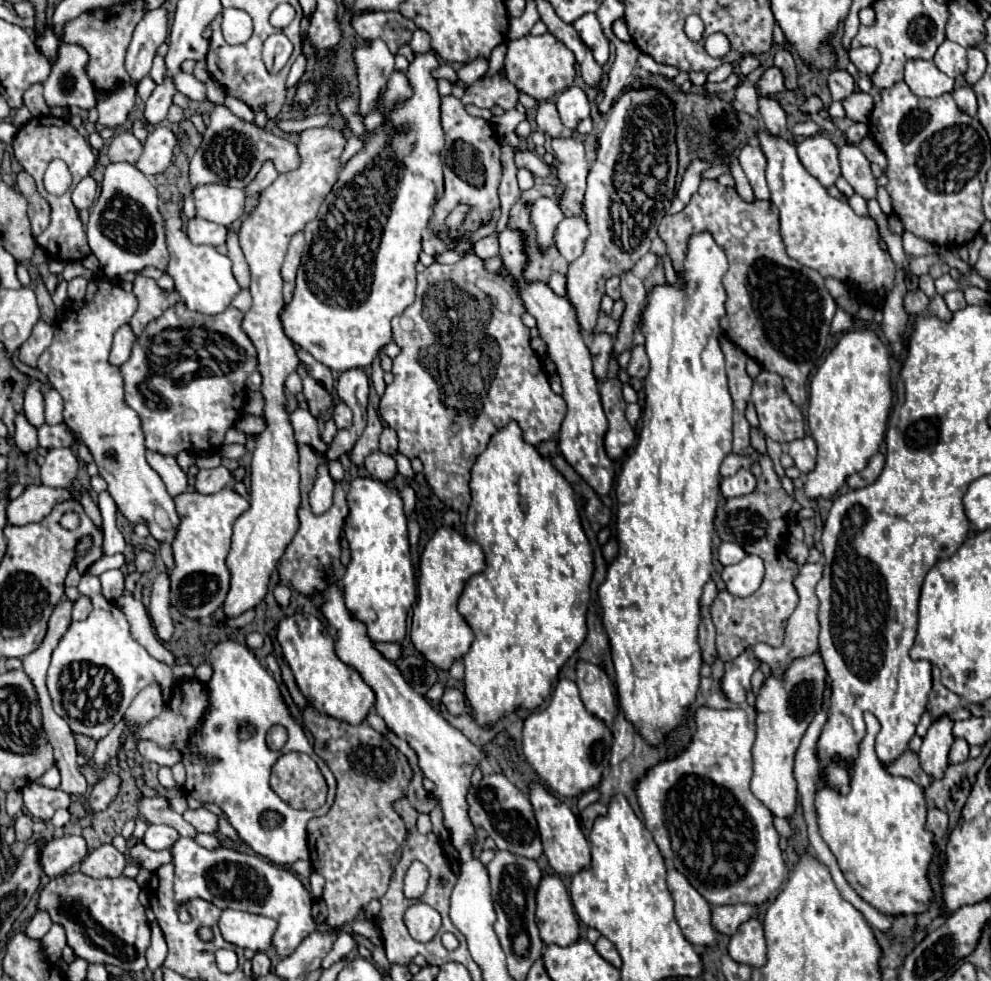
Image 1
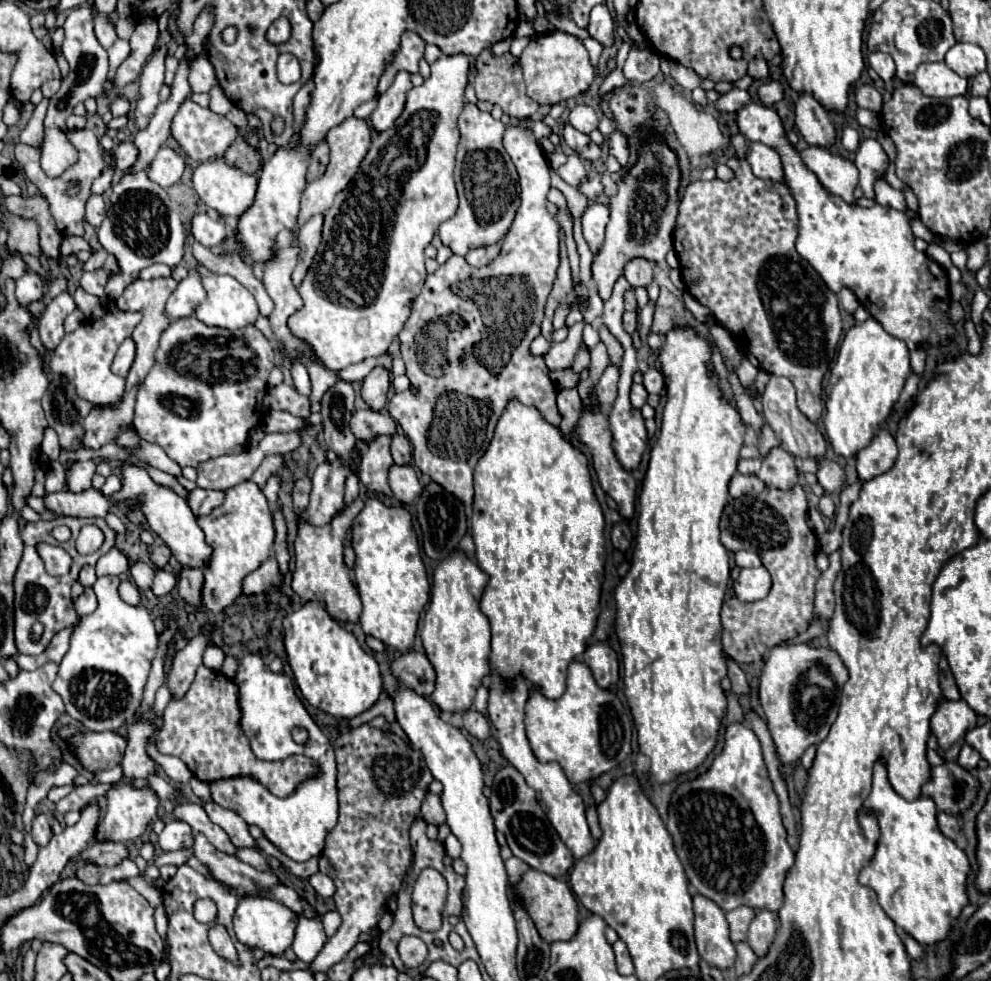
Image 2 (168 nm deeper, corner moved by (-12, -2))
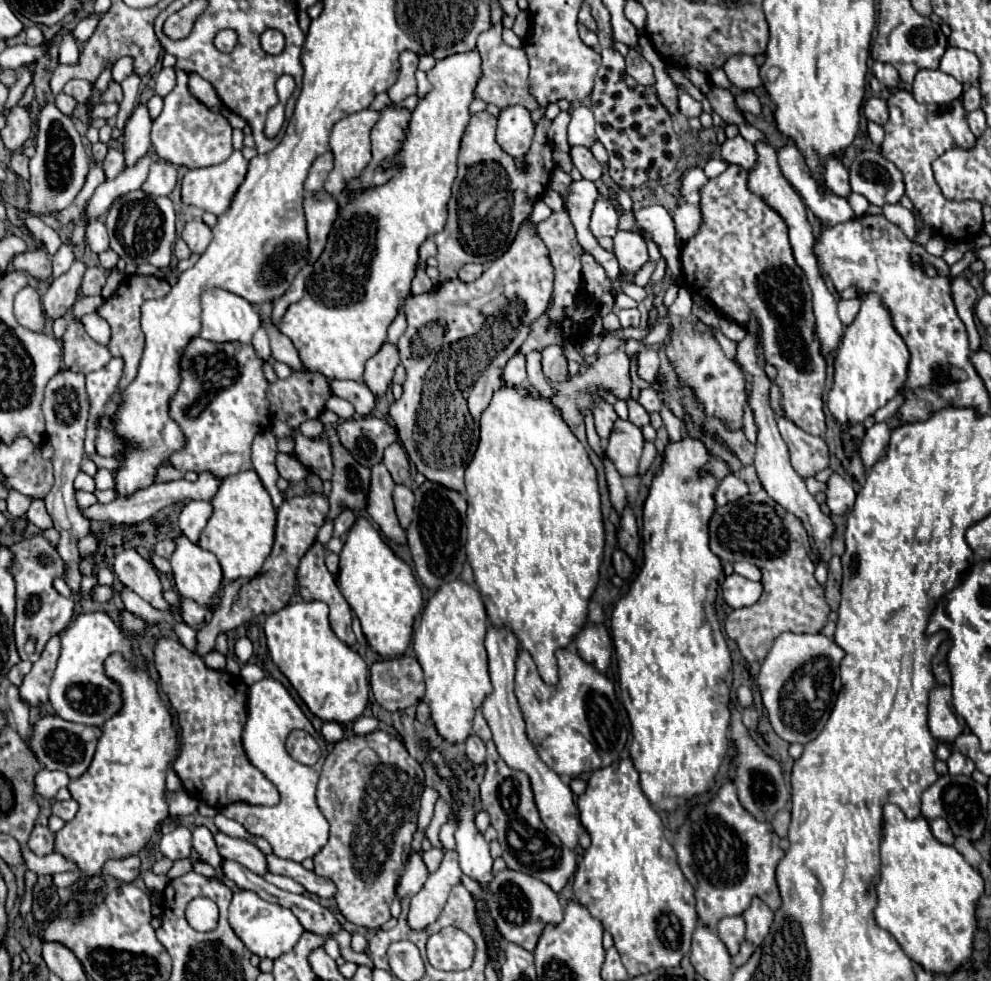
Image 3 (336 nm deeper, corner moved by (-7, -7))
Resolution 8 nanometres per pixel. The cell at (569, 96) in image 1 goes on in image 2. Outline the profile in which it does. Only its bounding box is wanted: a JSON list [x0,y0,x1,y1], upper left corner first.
[569,104,599,134]

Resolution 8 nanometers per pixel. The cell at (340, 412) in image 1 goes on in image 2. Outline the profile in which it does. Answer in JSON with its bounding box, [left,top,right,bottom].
[351,410,397,442]

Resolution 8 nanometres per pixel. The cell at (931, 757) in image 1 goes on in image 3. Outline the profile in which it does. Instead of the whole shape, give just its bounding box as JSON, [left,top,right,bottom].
[928,687,964,745]

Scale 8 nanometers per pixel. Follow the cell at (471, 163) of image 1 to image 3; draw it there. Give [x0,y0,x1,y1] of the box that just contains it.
[436,113,554,281]

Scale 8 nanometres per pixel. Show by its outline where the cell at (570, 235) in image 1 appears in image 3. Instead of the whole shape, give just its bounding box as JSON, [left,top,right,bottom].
[590,197,618,239]

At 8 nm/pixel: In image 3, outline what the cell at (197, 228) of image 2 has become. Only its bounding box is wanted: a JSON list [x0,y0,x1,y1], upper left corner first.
[182,217,212,253]

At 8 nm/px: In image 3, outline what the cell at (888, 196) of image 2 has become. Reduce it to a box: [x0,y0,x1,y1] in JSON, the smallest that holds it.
[882,203,916,239]

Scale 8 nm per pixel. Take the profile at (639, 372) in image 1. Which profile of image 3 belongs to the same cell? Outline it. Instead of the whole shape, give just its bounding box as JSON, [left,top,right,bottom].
[638,387,660,411]

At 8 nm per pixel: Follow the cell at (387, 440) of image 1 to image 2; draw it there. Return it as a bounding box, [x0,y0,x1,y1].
[391,434,411,466]

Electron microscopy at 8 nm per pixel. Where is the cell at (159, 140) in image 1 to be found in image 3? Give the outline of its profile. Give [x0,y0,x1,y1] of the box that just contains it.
[142,159,176,195]

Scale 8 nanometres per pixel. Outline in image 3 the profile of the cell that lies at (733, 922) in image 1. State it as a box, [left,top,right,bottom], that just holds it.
[716,915,746,955]

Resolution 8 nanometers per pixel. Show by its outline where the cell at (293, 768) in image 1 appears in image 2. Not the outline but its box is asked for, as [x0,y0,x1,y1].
[155,666,315,798]

